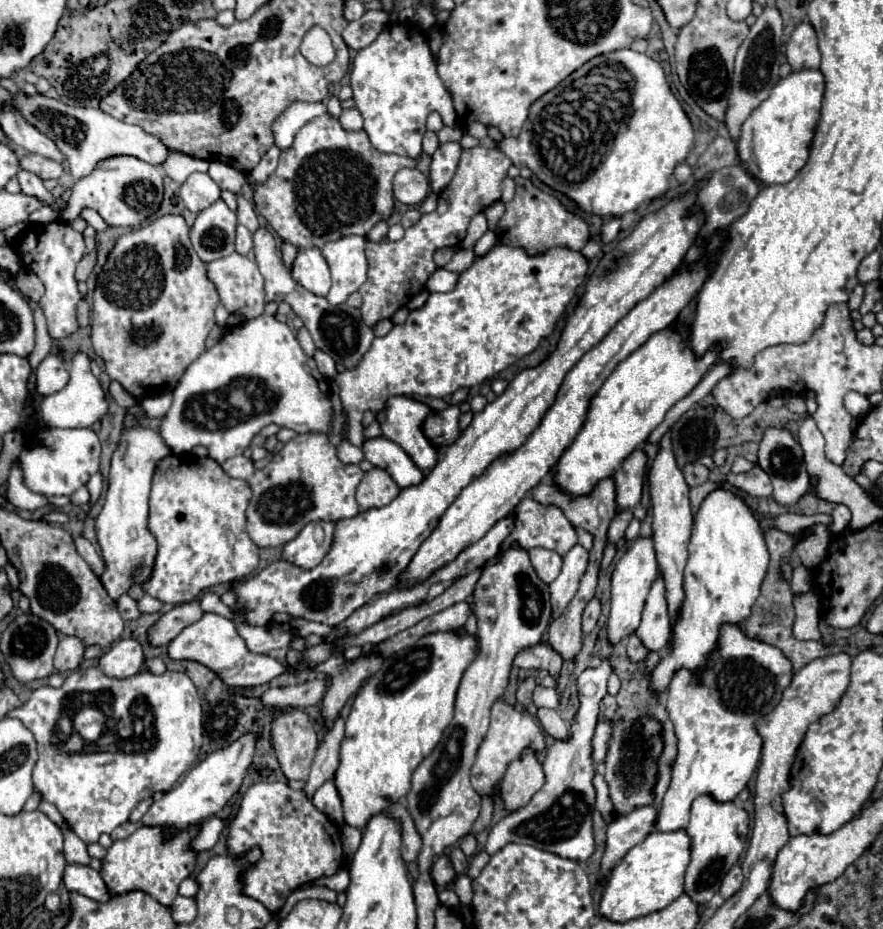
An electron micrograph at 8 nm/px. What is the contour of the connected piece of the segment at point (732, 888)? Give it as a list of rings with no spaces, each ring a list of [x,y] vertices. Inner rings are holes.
[[[734,865],[734,869],[730,869],[730,873],[724,877],[724,881],[722,881],[722,887],[720,887],[720,895],[724,897],[724,899],[728,899],[728,897],[732,897],[740,887],[742,887],[742,869],[738,867],[738,865]]]

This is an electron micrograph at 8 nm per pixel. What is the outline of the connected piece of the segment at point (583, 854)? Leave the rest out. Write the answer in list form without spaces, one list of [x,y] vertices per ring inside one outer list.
[[[602,661],[596,669],[586,669],[578,677],[578,695],[580,709],[576,713],[576,723],[570,729],[568,741],[554,741],[544,759],[546,785],[530,799],[528,805],[508,813],[488,831],[486,853],[494,855],[508,843],[526,843],[548,853],[572,859],[586,861],[594,853],[594,837],[592,837],[592,811],[594,811],[594,763],[590,759],[592,751],[592,735],[598,717],[598,703],[606,695],[606,681],[612,673],[608,661]]]

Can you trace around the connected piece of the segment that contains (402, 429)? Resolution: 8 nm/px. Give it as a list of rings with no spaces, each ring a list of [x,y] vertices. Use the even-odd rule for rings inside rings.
[[[390,397],[384,411],[380,411],[376,415],[380,421],[380,427],[382,427],[382,435],[392,439],[394,443],[398,443],[422,471],[430,471],[438,463],[438,457],[440,457],[440,449],[424,433],[424,421],[432,413],[436,413],[436,411],[430,409],[426,403],[416,401],[412,397]]]

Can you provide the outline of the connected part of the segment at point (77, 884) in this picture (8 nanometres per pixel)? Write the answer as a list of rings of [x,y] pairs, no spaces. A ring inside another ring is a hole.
[[[66,865],[64,869],[64,883],[68,891],[78,891],[94,901],[110,901],[112,893],[108,885],[104,883],[102,875],[94,871],[92,867],[82,867],[82,865]]]

